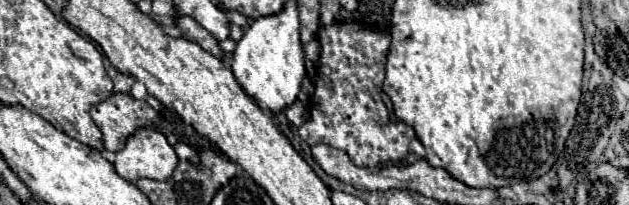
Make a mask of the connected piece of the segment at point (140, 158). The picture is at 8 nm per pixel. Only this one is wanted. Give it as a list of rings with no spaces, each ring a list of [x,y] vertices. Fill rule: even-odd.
[[[143,127],[137,129],[129,139],[123,151],[117,153],[115,169],[117,173],[135,183],[141,177],[165,181],[171,177],[179,157],[173,147],[167,143],[165,135],[157,129]]]

